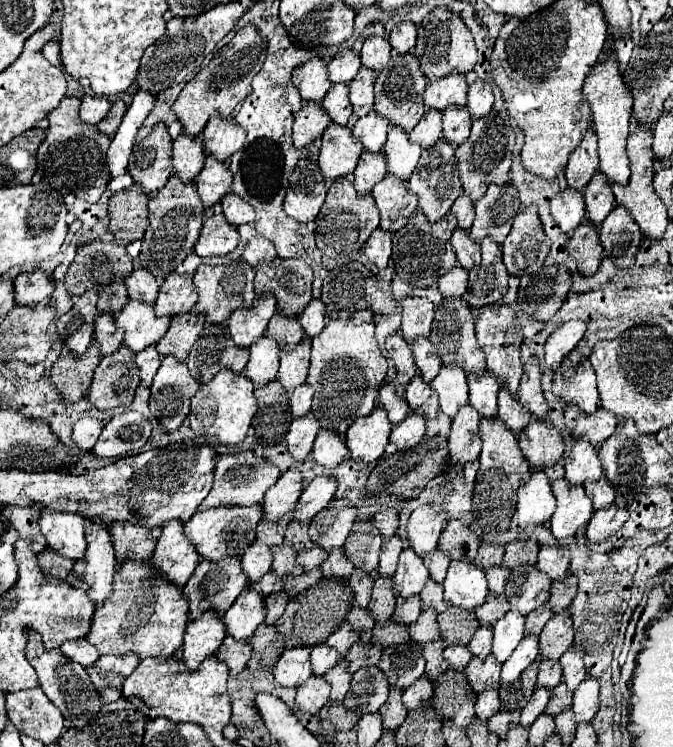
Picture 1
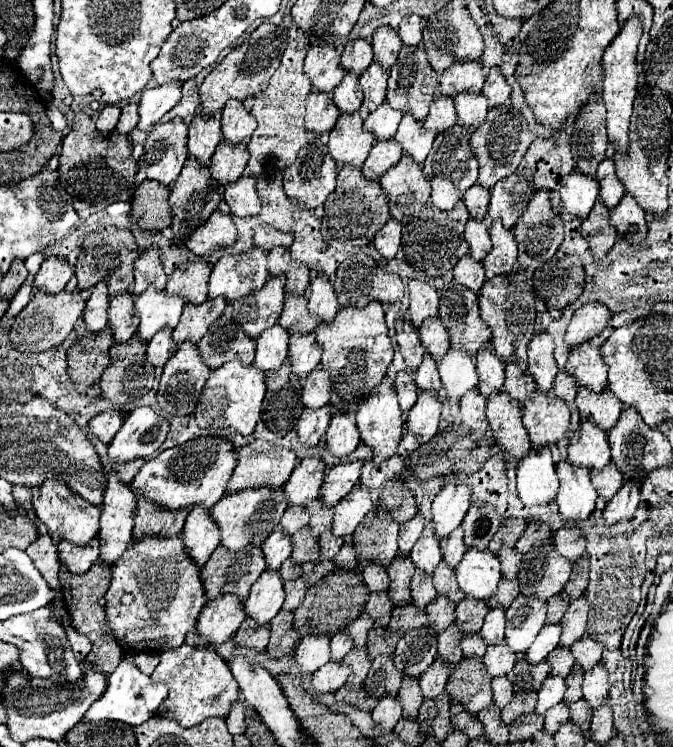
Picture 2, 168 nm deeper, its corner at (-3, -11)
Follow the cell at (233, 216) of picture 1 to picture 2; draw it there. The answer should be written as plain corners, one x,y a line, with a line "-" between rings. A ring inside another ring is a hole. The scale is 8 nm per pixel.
241,176
235,184
227,184
223,198
227,200
229,208
237,216
255,216
261,210
261,202
255,190
255,176

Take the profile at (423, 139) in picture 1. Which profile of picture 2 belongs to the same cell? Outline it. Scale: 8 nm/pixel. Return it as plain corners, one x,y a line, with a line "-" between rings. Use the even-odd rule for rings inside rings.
437,94
435,100
431,102
431,110
427,114
427,118
423,120
423,126
427,130
435,130
435,132
443,132
447,128
451,128
455,124
457,116
455,116
455,106
453,106
453,98
451,96
441,96

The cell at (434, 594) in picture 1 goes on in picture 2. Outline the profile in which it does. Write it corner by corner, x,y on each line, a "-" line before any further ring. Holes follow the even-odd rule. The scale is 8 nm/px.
445,560
435,568
433,584
435,584
439,594
447,594
449,600
455,602
455,604
459,604
465,598
463,592
459,592
459,586
457,586
457,580
455,580
455,572
451,568
447,568

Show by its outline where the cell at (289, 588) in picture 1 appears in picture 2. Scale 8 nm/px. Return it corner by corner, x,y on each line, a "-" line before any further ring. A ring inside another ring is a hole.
319,560
319,562
311,562
311,564
303,564
303,578
309,586
317,584
323,576
327,576
329,572
333,572
335,562
333,560

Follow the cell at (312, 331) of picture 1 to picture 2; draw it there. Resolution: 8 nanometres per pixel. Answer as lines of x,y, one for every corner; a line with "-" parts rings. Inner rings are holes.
319,272
311,280
311,294
309,294
309,312
319,322
331,322
335,318
335,312
339,310
337,294
329,278

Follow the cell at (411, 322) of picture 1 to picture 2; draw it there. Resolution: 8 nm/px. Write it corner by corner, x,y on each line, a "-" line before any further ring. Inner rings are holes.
417,278
409,280
409,290
411,290
409,318
419,328
427,316
437,316
439,294
433,284
417,280

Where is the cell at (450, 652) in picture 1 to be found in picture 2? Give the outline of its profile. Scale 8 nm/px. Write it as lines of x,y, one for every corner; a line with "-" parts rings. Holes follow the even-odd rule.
479,632
469,634
461,640
461,650
463,650
463,656
467,658
481,658
485,648
487,644
483,644
483,636
479,636

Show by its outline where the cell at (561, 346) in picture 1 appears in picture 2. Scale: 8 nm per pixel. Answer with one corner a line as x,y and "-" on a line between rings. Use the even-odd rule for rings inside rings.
587,302
575,312
575,316
569,324
565,342
569,346
577,346
577,344
601,334
603,328
609,324
609,320
611,320
611,312
603,302

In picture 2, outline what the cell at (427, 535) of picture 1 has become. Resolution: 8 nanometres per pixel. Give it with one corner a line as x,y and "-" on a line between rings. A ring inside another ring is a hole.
457,480
447,482
439,490
431,506
437,536
447,538
463,522
469,506
471,506
471,488

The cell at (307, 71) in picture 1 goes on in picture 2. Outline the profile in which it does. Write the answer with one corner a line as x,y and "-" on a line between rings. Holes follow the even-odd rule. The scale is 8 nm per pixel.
313,46
305,58
305,72
311,78
311,86
319,92
333,92
343,80
345,72
341,66
341,54
335,46

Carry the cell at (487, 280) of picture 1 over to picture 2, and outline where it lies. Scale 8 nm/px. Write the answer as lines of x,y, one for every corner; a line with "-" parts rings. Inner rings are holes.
495,220
491,224
491,242
493,242
493,250
483,260
487,278
511,272
517,260
517,240
513,236
513,230
503,228
501,220

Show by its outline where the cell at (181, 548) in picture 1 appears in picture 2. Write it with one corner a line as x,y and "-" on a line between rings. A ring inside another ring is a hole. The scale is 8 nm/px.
191,508
181,538
195,564
203,566
219,546
219,528
215,528
211,512
203,512
203,508

